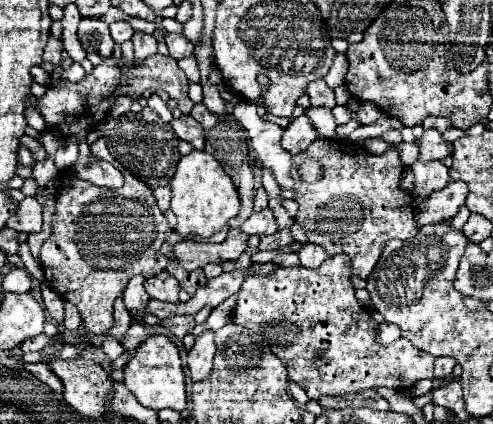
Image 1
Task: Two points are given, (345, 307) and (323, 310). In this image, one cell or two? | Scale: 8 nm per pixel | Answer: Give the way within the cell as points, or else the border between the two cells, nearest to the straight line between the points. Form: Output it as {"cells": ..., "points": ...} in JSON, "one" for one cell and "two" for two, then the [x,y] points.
{"cells":"one","points":[[333,302]]}

